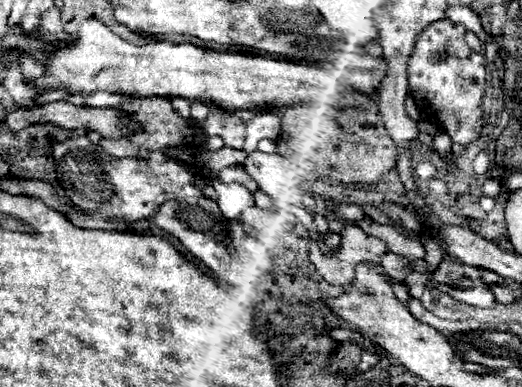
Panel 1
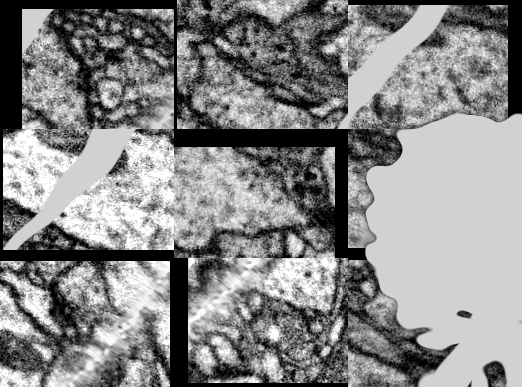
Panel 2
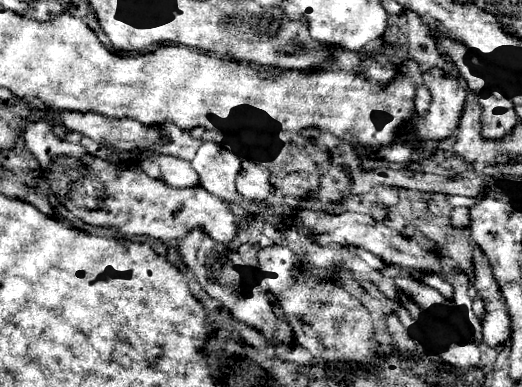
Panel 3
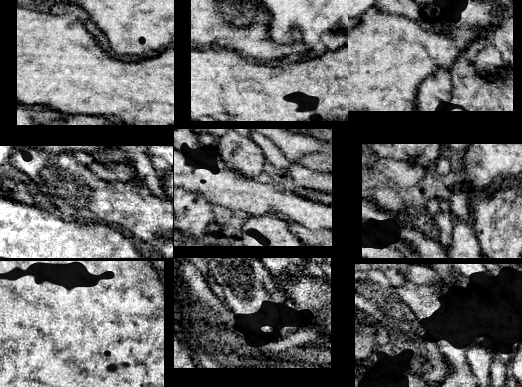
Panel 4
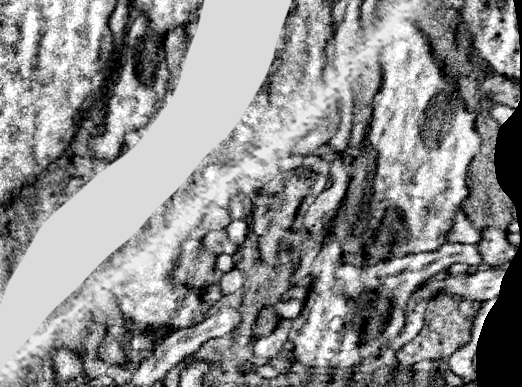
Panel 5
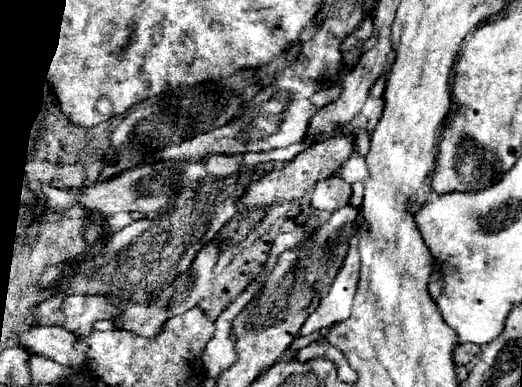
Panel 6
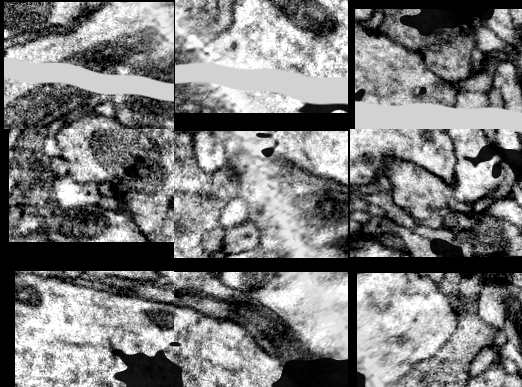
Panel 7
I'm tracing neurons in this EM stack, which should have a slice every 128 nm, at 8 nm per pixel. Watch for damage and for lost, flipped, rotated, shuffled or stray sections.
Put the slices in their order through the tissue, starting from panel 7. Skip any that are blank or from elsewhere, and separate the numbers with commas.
7, 2, 5, 1, 3, 4, 6

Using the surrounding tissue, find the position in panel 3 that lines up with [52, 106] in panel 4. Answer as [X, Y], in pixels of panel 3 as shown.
[41, 108]

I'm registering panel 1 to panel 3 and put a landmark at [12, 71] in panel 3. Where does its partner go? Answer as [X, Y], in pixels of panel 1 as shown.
[24, 70]

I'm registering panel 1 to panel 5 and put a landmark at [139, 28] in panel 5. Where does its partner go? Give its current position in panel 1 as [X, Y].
[139, 213]

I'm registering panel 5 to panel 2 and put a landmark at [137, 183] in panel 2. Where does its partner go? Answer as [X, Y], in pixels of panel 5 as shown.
[405, 189]

